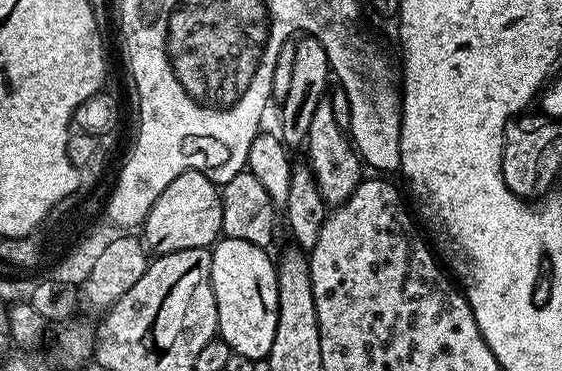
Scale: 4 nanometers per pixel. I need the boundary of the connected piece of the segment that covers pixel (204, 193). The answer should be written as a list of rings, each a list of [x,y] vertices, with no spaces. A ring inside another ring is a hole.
[[[186,171],[181,173],[181,177],[173,177],[173,181],[169,181],[169,185],[165,185],[165,193],[161,193],[161,197],[157,197],[157,201],[153,201],[146,219],[141,224],[141,238],[148,252],[155,257],[177,253],[181,249],[210,248],[222,235],[220,188],[204,171]]]

